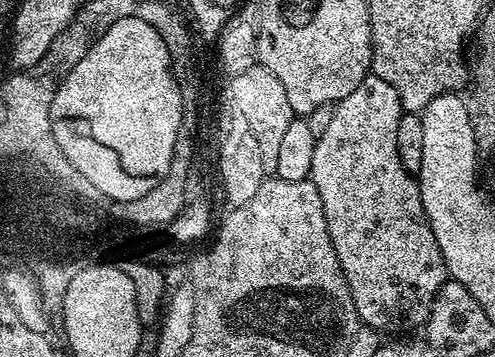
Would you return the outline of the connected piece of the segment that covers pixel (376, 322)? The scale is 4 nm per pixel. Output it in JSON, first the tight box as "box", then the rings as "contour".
{"box":[309,74,447,334],"contour":[[[372,74],[363,78],[347,98],[338,100],[334,104],[334,114],[328,129],[322,137],[317,138],[315,155],[311,158],[311,170],[309,179],[313,181],[315,190],[319,190],[319,198],[323,198],[323,214],[327,214],[327,230],[331,234],[331,242],[335,246],[335,254],[339,258],[339,266],[347,278],[347,286],[351,290],[351,302],[355,302],[357,319],[364,327],[374,328],[377,332],[388,334],[388,332],[409,332],[413,326],[424,325],[425,319],[433,305],[435,294],[445,285],[447,273],[445,271],[445,259],[439,250],[439,242],[435,242],[435,234],[429,225],[427,214],[423,210],[423,198],[421,197],[420,183],[399,162],[399,146],[395,146],[395,134],[399,130],[399,118],[403,115],[401,99],[391,86],[391,82],[383,82],[383,78]]]}

